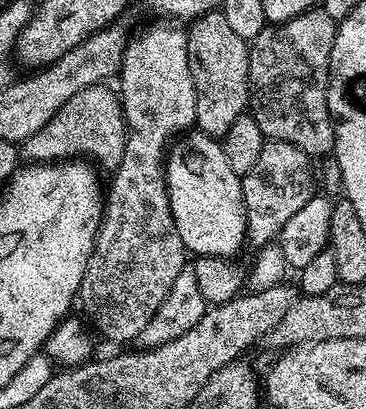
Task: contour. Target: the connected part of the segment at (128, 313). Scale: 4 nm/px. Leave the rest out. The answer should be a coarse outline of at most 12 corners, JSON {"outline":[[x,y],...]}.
{"outline":[[181,25],[122,54],[124,156],[77,296],[133,343],[188,251],[164,169],[196,123]]}

